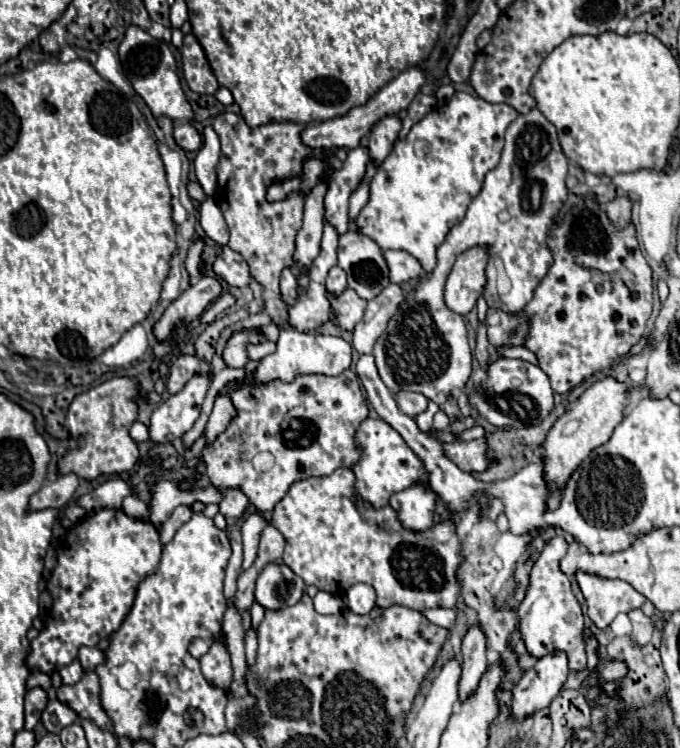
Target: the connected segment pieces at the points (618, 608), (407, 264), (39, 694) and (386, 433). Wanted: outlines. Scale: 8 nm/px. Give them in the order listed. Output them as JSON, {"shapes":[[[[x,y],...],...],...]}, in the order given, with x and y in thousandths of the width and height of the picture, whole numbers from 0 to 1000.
{"shapes":[[[[847,763],[847,777],[865,809],[865,825],[876,838],[894,838],[909,820],[924,820],[947,809],[950,798],[912,774],[888,774]]],[[[565,336],[565,344],[574,357],[574,376],[576,378],[597,378],[621,368],[618,349],[597,336]]],[[[50,918],[38,926],[35,948],[38,948],[38,975],[41,977],[47,977],[50,969],[59,964],[59,956],[62,956],[68,940],[71,940],[71,929],[62,918]]],[[[538,560],[524,579],[524,592],[532,600],[532,614],[518,624],[524,635],[524,656],[550,678],[571,675],[571,664],[582,656],[591,656],[618,643],[629,643],[629,632],[624,632],[618,614],[606,606],[606,600],[600,600],[588,579],[582,579],[568,563]]]]}

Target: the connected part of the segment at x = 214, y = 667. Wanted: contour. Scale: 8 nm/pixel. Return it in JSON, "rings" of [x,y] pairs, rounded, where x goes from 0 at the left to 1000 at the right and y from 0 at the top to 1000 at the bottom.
{"rings":[[[318,854],[312,857],[309,868],[300,878],[294,878],[297,900],[303,910],[312,918],[335,921],[341,913],[341,886],[338,886],[338,873],[332,865],[332,854]]]}

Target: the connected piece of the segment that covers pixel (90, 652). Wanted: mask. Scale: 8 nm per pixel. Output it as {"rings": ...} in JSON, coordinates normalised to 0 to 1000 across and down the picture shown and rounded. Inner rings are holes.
{"rings":[[[121,865],[121,868],[115,870],[115,884],[118,884],[118,889],[121,889],[124,897],[138,897],[147,886],[156,884],[156,878],[153,878],[153,873],[150,873],[147,868],[141,868],[141,865]]]}

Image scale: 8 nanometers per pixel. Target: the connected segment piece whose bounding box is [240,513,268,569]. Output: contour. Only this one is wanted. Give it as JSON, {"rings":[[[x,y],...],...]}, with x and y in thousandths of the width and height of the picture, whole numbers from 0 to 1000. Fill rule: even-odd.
{"rings":[[[371,686],[359,697],[359,702],[353,707],[356,726],[359,726],[359,753],[356,753],[356,761],[365,761],[374,753],[376,737],[379,737],[379,726],[382,726],[382,713],[385,713],[385,707],[391,702],[394,702],[394,697],[388,694],[385,686]]]}

